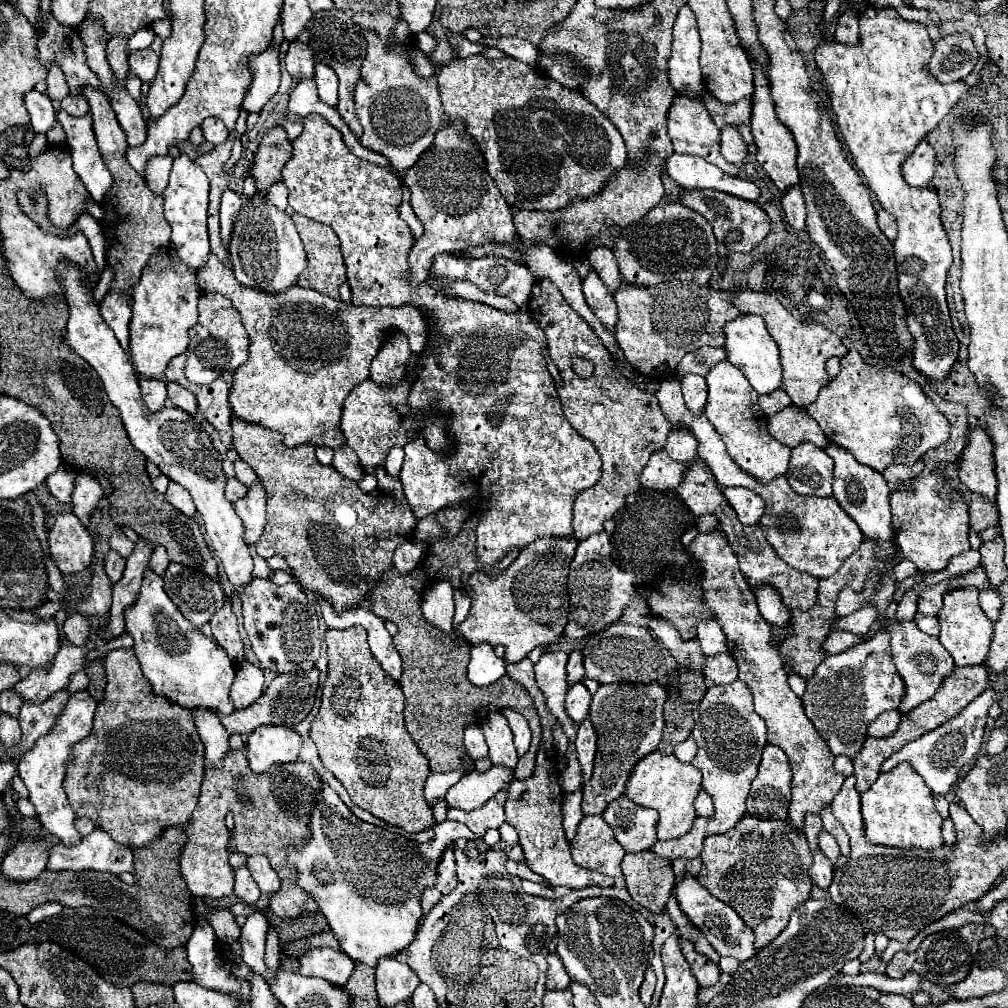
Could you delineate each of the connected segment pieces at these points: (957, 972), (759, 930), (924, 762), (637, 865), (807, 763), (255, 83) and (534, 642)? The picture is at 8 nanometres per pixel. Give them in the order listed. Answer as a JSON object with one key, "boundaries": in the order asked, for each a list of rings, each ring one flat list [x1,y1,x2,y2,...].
{"boundaries":[[[963,925,959,929,945,929,939,933,929,935,917,951,913,953,895,953,893,959,887,965,887,975,889,977,903,977,907,971,917,971,923,977,929,977,937,983,947,983,947,985,955,985,959,981,963,981,969,973,969,965,973,963,973,957,977,953,979,941,993,935,993,927,991,925]],[[745,815,731,831,709,835,703,845,703,867,697,875,709,893,729,907,753,929,757,951,785,929,791,913,811,897,809,867,813,863,803,833,793,833,789,821,761,821]],[[987,689,985,693,979,695,979,699,971,701,965,711,961,715,957,715,955,719,951,719,937,727,935,731,925,733,923,737,907,743,903,749,899,749,897,753,893,753,883,765,881,771,891,771,893,767,897,767,899,763,909,761,911,767,923,777,923,781,927,783,927,787,931,791,949,791,957,781,959,781,959,773,961,769,979,753,981,743,983,743,985,733,985,719,987,719,987,711,993,703,997,703,1001,697,1001,693,997,689]],[[651,849,641,853,627,853,621,871,627,881,627,891,651,913,661,913,671,897,675,877,671,863,661,861]],[[717,529,713,533,701,533,693,539,687,548,693,554,696,563,703,567,703,591,707,607,713,611,715,619,721,623,727,635,729,653,735,657,739,665,739,679,751,689,755,699,755,713,767,725,767,741,781,747,789,757,793,769,793,783,791,783,791,807,789,807,789,821,795,831,803,829,803,821,807,813,821,813,831,799,841,789,845,781,833,769,835,755,825,745,825,739,817,733,813,723,803,713,801,699,791,691,787,683,787,673,783,669,783,661,779,651,771,645,771,627,761,617,757,609,757,601,753,589,745,581,743,573,739,571,739,561,733,549,729,547,725,535]],[[267,49,265,53,261,53,261,55,257,55,257,57,251,57,251,59,249,59,249,71,251,71,253,81,251,81,251,87,249,87,243,103,241,103,241,109,247,111,247,113,259,113,261,107,263,107,263,105,277,93,277,89,279,89,279,77,281,77,281,75,279,75,279,51,277,51,277,49]],[[575,537,569,541,541,539,521,549,519,557,499,577,475,571,465,585,465,593,471,597,471,609,465,621,457,626,457,633,471,645,503,645,505,663,517,663,535,647,559,641,567,625,569,595,565,583,575,547]]]}

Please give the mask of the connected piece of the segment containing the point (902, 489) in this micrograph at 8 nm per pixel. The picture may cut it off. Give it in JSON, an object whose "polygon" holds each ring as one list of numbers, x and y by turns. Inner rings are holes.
{"polygon":[[933,471,929,475,919,475,919,477,915,477,911,481,911,491,913,493,907,493,907,489,909,489,909,483,903,483,903,485,899,485,899,489,893,489,893,493,889,497,891,513,893,513,895,543,899,545,903,557,913,561,919,567,919,571,945,571,953,557,963,555,963,553,967,553,971,549,971,545,969,545,969,513,967,513,967,501,963,497,965,489,959,483,959,479,949,477,943,471],[945,481,949,481,957,489,957,495,955,495,955,499,951,503,945,503,941,499,939,491,937,491,939,485,945,483]]}

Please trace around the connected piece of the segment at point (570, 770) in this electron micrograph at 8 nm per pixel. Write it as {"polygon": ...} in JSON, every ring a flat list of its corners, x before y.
{"polygon":[[569,745,567,751,567,769,561,775,561,789,565,793,573,793,583,785,583,777,581,777,581,769,577,763,577,753,575,753,575,745]]}

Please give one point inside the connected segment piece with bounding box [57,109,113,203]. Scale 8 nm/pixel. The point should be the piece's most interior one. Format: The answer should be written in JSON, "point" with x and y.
{"point":[87,161]}

